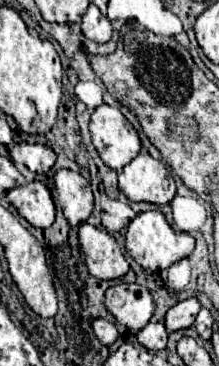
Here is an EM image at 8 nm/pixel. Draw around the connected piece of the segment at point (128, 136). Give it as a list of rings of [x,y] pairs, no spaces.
[[[102,104],[92,112],[90,136],[102,162],[116,172],[134,160],[142,148],[136,130],[124,114],[108,104]]]

